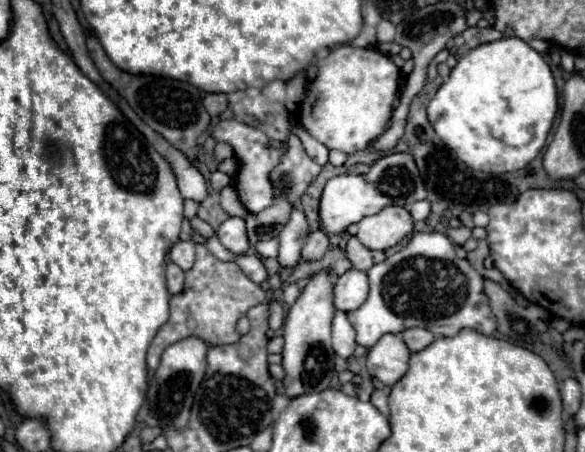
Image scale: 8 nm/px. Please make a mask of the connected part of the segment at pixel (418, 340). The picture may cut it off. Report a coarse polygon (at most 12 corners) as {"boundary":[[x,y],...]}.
{"boundary":[[428,329],[402,331],[410,351],[422,351],[434,339]]}

